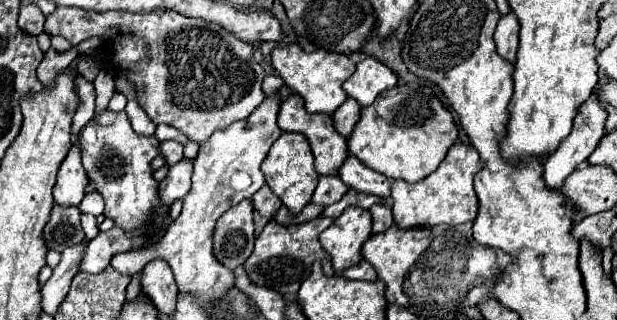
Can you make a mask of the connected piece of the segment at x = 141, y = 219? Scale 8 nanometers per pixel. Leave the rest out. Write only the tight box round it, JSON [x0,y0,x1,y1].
[79,110,169,246]

